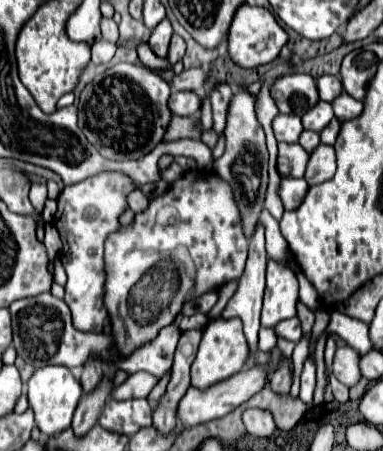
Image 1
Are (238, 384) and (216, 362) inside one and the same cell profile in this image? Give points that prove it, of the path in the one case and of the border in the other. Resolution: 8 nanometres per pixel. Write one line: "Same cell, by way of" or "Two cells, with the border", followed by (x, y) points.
Two cells, with the border (190, 386), (202, 390), (208, 389), (211, 385), (215, 385), (215, 383), (229, 379), (229, 377), (242, 371), (247, 366)

